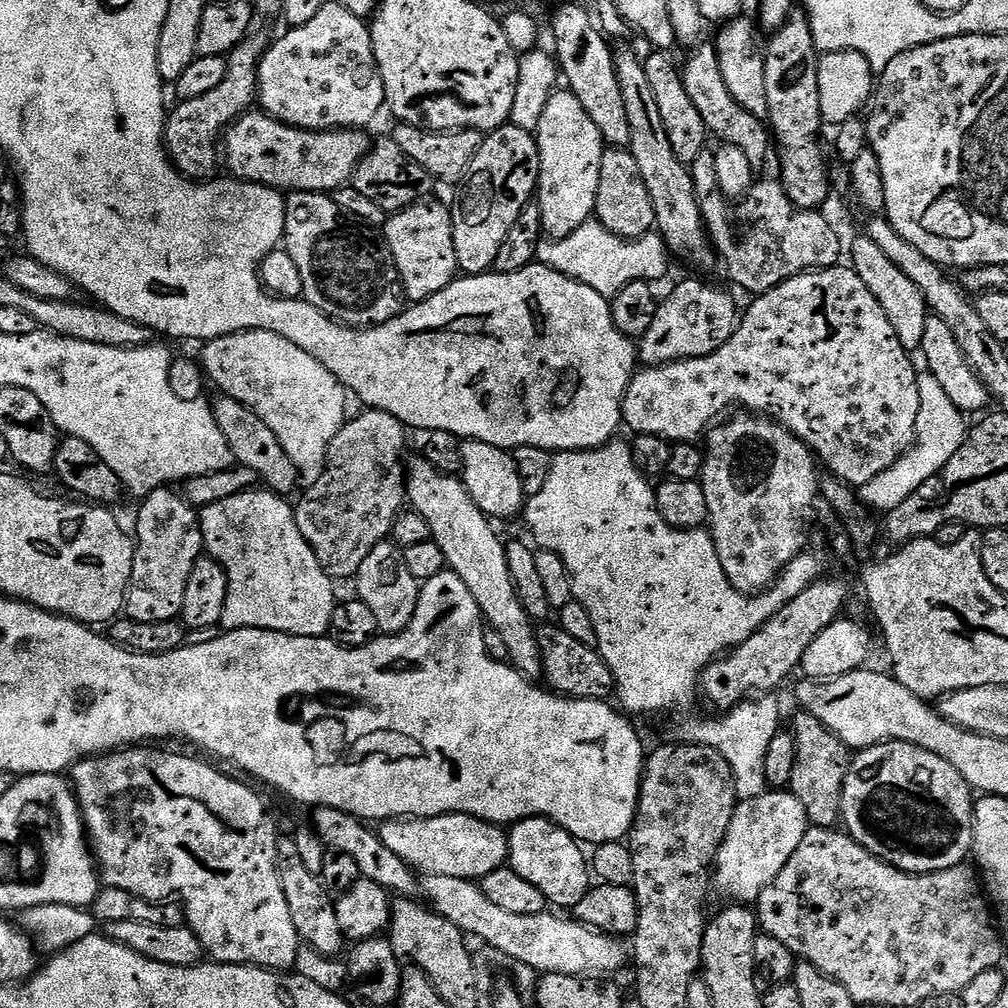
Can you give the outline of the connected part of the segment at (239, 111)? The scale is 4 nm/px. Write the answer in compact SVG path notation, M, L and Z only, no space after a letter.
M248 35L234 51L228 53L226 78L222 78L221 84L214 86L214 90L202 94L202 98L179 101L175 105L177 108L167 113L164 122L164 151L168 153L173 167L186 180L208 182L217 175L216 163L219 165L222 160L218 151L218 141L257 103L256 87L260 58L264 55L270 40L269 37L256 35Z

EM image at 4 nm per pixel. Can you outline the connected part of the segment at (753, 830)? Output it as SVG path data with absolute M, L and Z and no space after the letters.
M766 790L758 798L740 800L726 830L726 838L716 851L711 887L715 891L717 888L728 902L748 906L759 901L762 890L766 890L766 886L778 878L782 866L790 862L809 827L808 815L791 791Z

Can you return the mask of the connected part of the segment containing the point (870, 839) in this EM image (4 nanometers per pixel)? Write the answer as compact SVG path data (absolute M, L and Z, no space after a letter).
M888 740L857 751L851 757L840 795L840 820L843 831L858 842L858 846L898 870L921 876L950 870L969 859L973 807L973 788L946 758L938 758L938 754L930 754L930 750L922 750L910 742Z

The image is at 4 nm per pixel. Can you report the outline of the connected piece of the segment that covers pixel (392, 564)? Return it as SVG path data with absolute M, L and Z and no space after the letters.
M385 542L374 546L374 550L366 554L366 562L362 562L362 566L356 571L354 583L355 595L362 602L366 602L366 606L370 606L374 618L378 618L381 633L403 632L410 618L414 618L422 584L414 578L414 574L410 574L410 570L406 570L404 553L395 544Z

